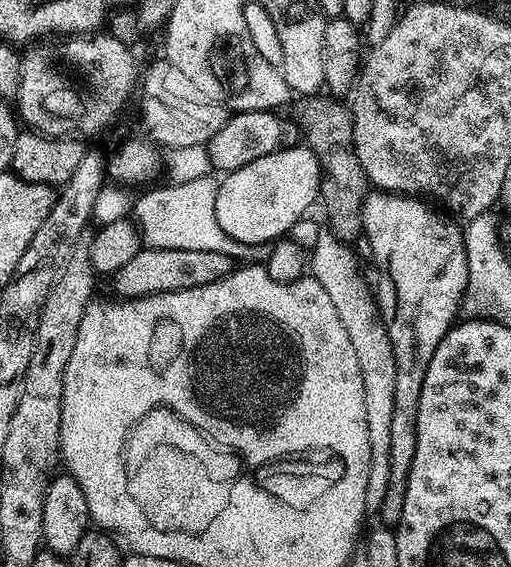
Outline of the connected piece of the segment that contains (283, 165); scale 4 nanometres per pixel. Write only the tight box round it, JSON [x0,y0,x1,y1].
[215,145,320,244]

